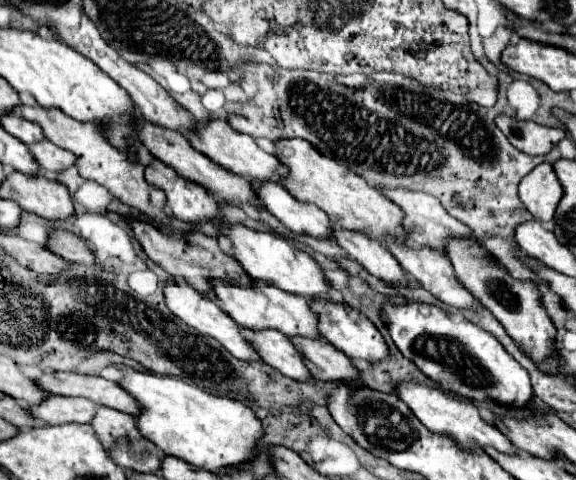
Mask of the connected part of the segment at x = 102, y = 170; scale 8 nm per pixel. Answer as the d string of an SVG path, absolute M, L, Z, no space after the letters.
M20 106L16 112L22 118L36 122L42 128L44 136L52 144L56 144L56 146L60 146L60 148L70 150L72 154L76 154L78 156L76 166L78 166L78 172L80 172L82 178L98 182L100 186L108 188L122 204L140 210L148 218L156 220L160 226L168 226L170 218L166 214L164 192L158 190L158 188L154 188L154 186L150 186L150 184L146 184L146 180L144 180L144 166L134 164L134 162L130 164L130 160L120 150L116 150L114 146L110 146L106 142L104 134L102 134L102 130L96 126L96 122L78 122L78 120L62 114L56 108L46 110L42 106L34 106L34 108L32 106Z

